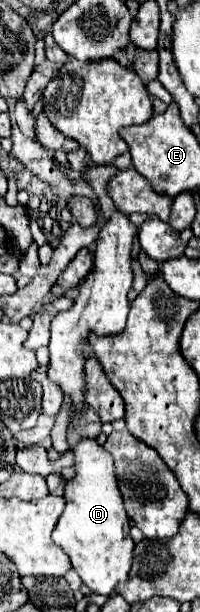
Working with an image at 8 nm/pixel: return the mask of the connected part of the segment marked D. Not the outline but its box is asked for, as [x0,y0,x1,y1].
[53,437,135,595]

